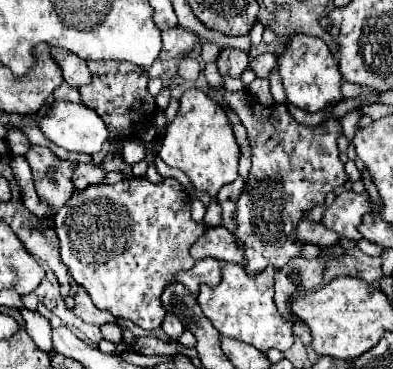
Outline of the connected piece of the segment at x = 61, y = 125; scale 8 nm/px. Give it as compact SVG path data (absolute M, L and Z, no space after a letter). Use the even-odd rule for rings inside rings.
M55 100L53 106L45 112L45 116L39 120L39 128L47 140L53 144L71 150L71 152L83 152L83 154L95 154L101 150L103 142L109 136L109 130L105 122L95 114L95 110L87 108L85 104L75 104L69 100Z

